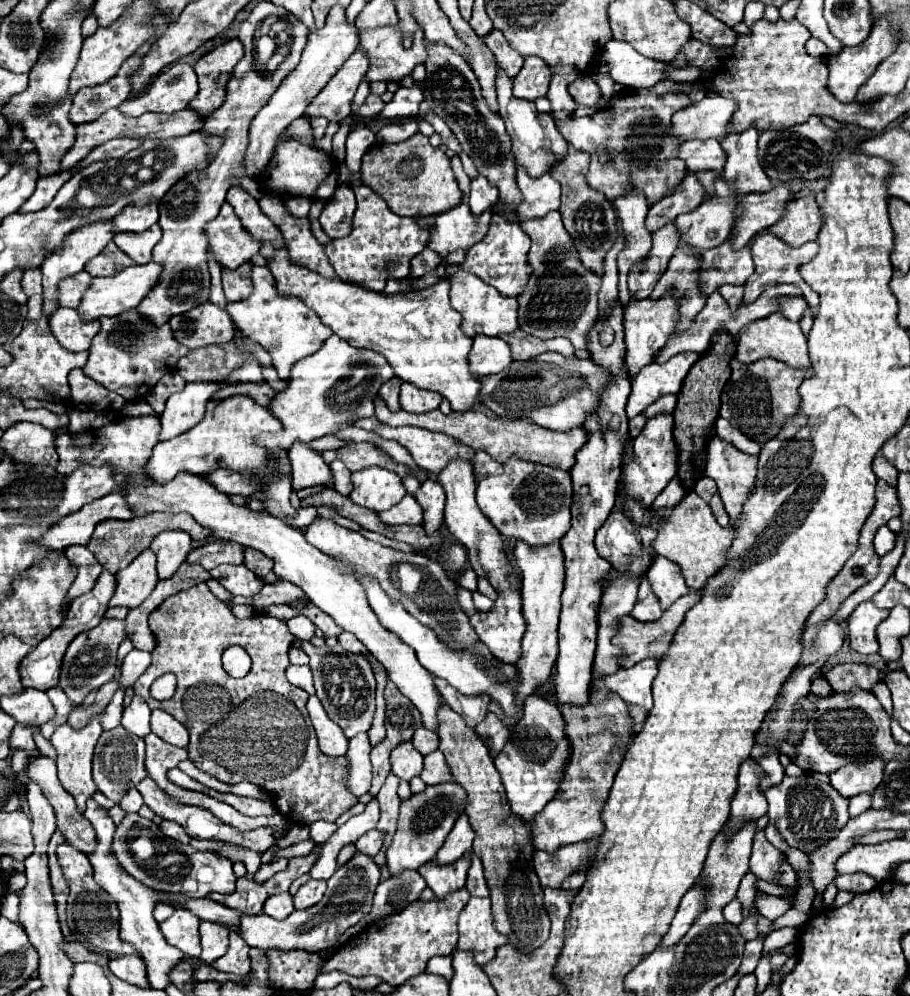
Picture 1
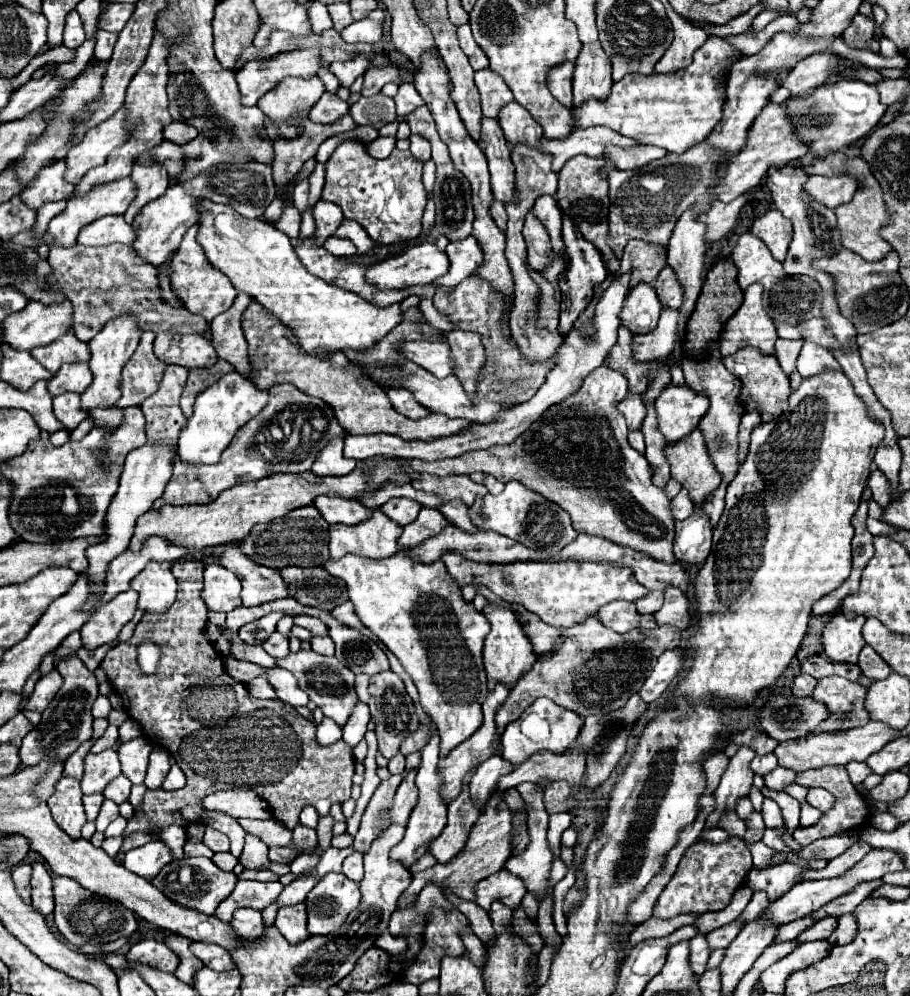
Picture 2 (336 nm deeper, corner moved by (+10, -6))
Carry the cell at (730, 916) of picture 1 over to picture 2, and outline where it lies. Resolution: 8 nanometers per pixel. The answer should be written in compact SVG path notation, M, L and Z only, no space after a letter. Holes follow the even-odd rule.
M697 934L695 938L689 940L691 944L691 970L695 970L695 974L703 974L705 972L705 964L709 960L709 948L707 948L707 942L705 942L705 936L703 934Z

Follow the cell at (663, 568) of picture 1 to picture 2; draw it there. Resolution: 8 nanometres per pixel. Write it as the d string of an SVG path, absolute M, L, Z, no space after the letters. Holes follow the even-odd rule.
M669 586L665 590L665 604L661 606L659 612L655 612L655 620L657 624L671 624L679 630L687 630L691 626L691 612L689 612L689 600L685 598L685 594L675 588Z

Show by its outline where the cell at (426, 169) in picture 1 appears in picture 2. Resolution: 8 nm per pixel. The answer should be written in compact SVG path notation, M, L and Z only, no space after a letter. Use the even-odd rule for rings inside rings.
M345 140L325 164L323 200L337 204L343 216L359 222L377 244L413 240L421 234L421 216L427 192L421 182L423 162L411 150L393 150L389 158L375 160L359 140ZM393 184L393 186L391 186Z

